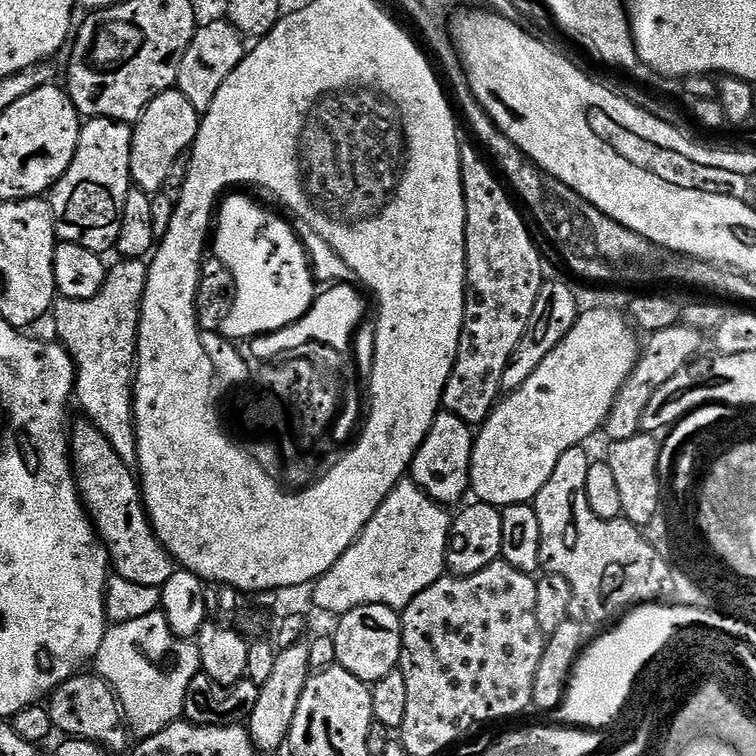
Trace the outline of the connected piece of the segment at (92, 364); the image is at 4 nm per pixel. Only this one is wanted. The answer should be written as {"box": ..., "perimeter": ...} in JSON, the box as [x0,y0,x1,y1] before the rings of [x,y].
{"box":[51,259,148,466],"perimeter":[[[121,259],[120,264],[112,264],[108,269],[108,277],[102,286],[102,290],[98,290],[98,294],[94,294],[94,298],[86,298],[85,300],[66,300],[63,298],[57,299],[51,313],[51,319],[56,319],[56,332],[59,343],[64,345],[72,360],[76,363],[76,386],[74,389],[75,403],[80,403],[80,408],[85,417],[91,420],[92,425],[98,430],[102,430],[102,434],[106,438],[106,442],[110,442],[110,446],[114,448],[114,454],[118,454],[118,458],[126,465],[132,466],[136,464],[136,415],[134,414],[134,373],[136,370],[136,335],[140,329],[140,303],[144,297],[146,290],[146,282],[148,281],[148,264],[144,260],[126,260]]]}

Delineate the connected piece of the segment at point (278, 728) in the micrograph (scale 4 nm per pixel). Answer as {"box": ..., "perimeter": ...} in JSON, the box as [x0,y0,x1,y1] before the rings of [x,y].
{"box":[246,642,312,753],"perimeter":[[[301,642],[277,653],[270,679],[260,688],[257,705],[254,706],[251,718],[246,722],[257,751],[264,753],[274,752],[280,748],[282,750],[287,743],[298,701],[312,673],[309,664],[309,643]]]}

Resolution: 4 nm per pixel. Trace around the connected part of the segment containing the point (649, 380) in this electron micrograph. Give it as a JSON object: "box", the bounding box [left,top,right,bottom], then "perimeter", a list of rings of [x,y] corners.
{"box":[604,324,703,441],"perimeter":[[[683,324],[674,327],[667,327],[666,330],[653,332],[649,335],[649,340],[645,341],[641,349],[641,356],[636,361],[635,368],[631,372],[630,378],[623,384],[619,392],[611,414],[605,421],[604,432],[611,438],[611,441],[625,441],[639,435],[641,415],[644,408],[649,405],[650,398],[662,384],[668,382],[670,378],[682,371],[688,363],[693,361],[702,351],[703,333],[695,328]]]}

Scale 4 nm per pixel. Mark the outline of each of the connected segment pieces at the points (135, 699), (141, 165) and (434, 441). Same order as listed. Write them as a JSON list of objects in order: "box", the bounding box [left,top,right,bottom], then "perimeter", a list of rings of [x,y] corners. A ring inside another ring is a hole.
[{"box":[94,610,201,738],"perimeter":[[[160,610],[134,621],[111,625],[102,638],[102,646],[96,651],[94,663],[95,671],[116,692],[120,700],[120,711],[123,712],[129,729],[135,735],[137,732],[137,737],[140,738],[158,734],[183,717],[186,686],[190,686],[194,678],[201,675],[198,646],[191,639],[176,636]]]},{"box":[130,90,202,194],"perimeter":[[[178,90],[158,94],[132,128],[132,153],[130,174],[133,185],[139,191],[155,194],[164,188],[170,174],[170,166],[178,157],[185,155],[196,142],[202,116],[190,106],[190,102]]]},{"box":[410,411,473,505],"perimeter":[[[438,411],[422,446],[418,446],[414,454],[410,478],[437,504],[459,505],[465,499],[463,496],[467,497],[470,492],[473,443],[473,425],[462,422],[462,418],[458,418],[453,412]]]}]

